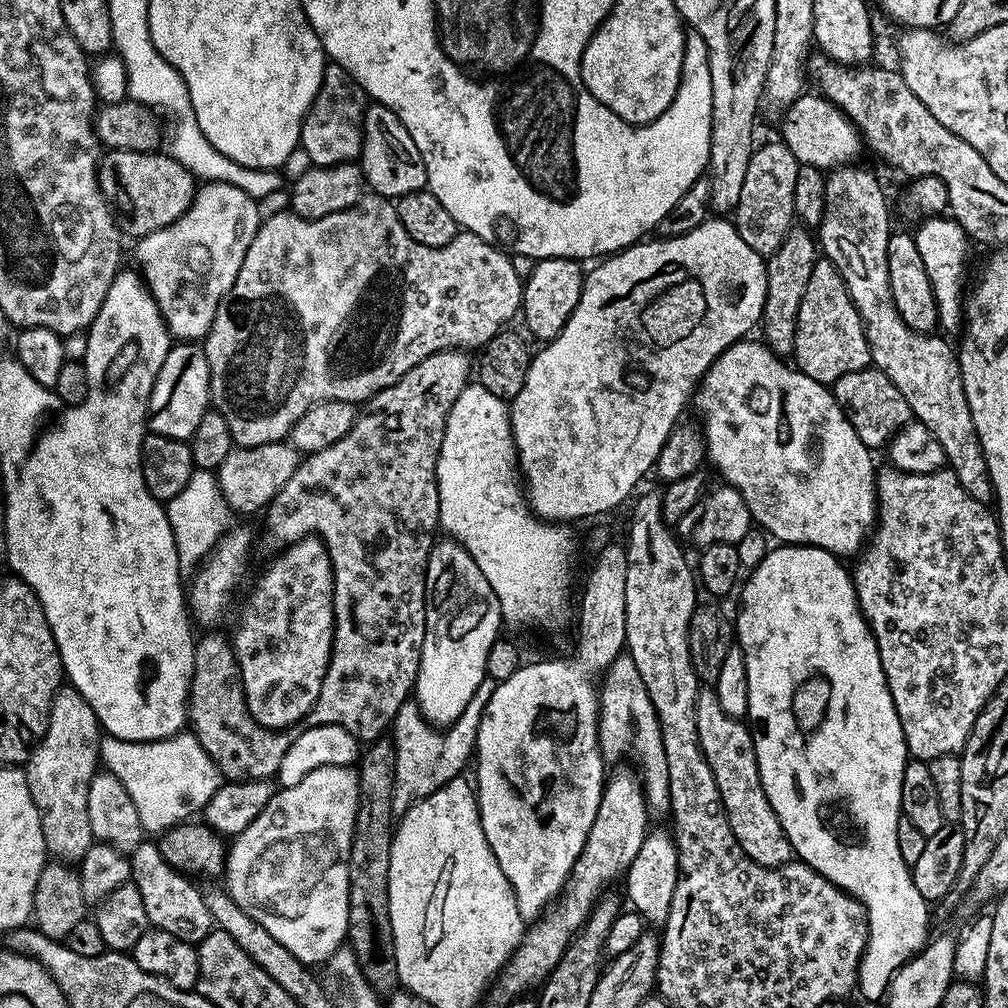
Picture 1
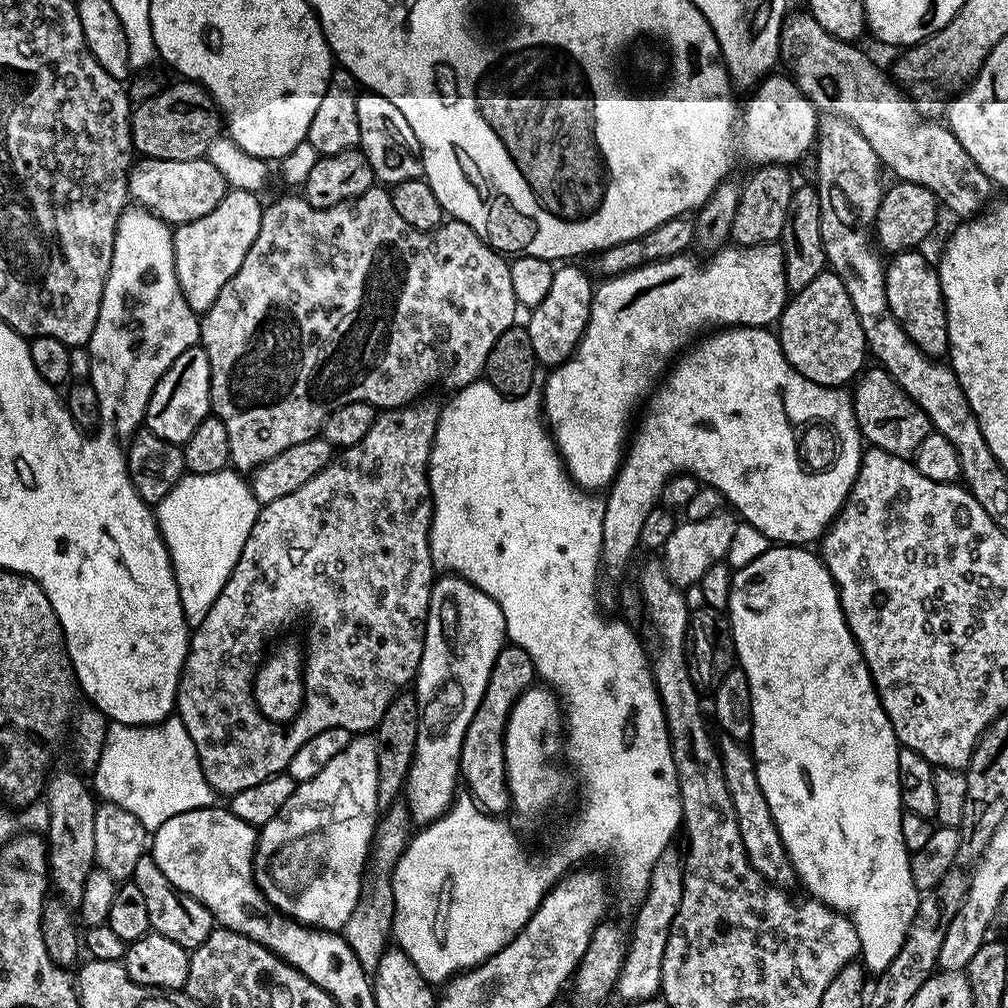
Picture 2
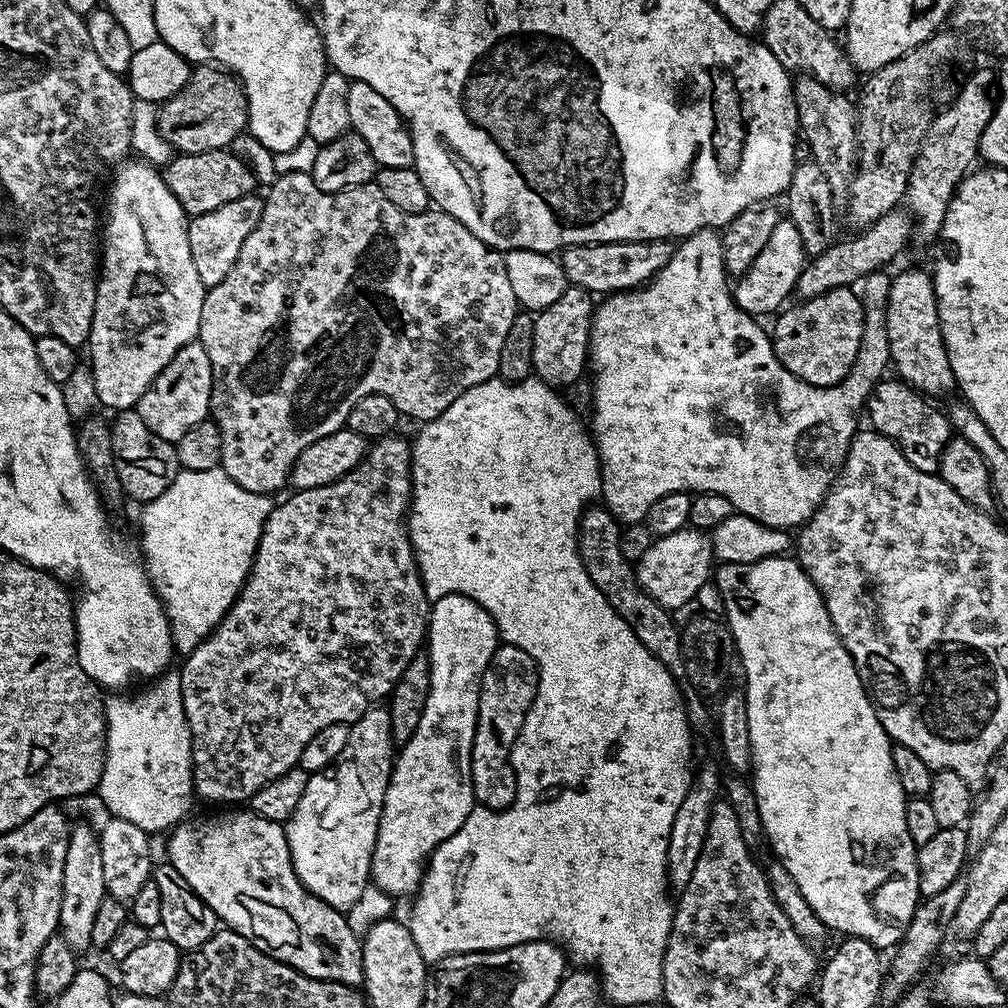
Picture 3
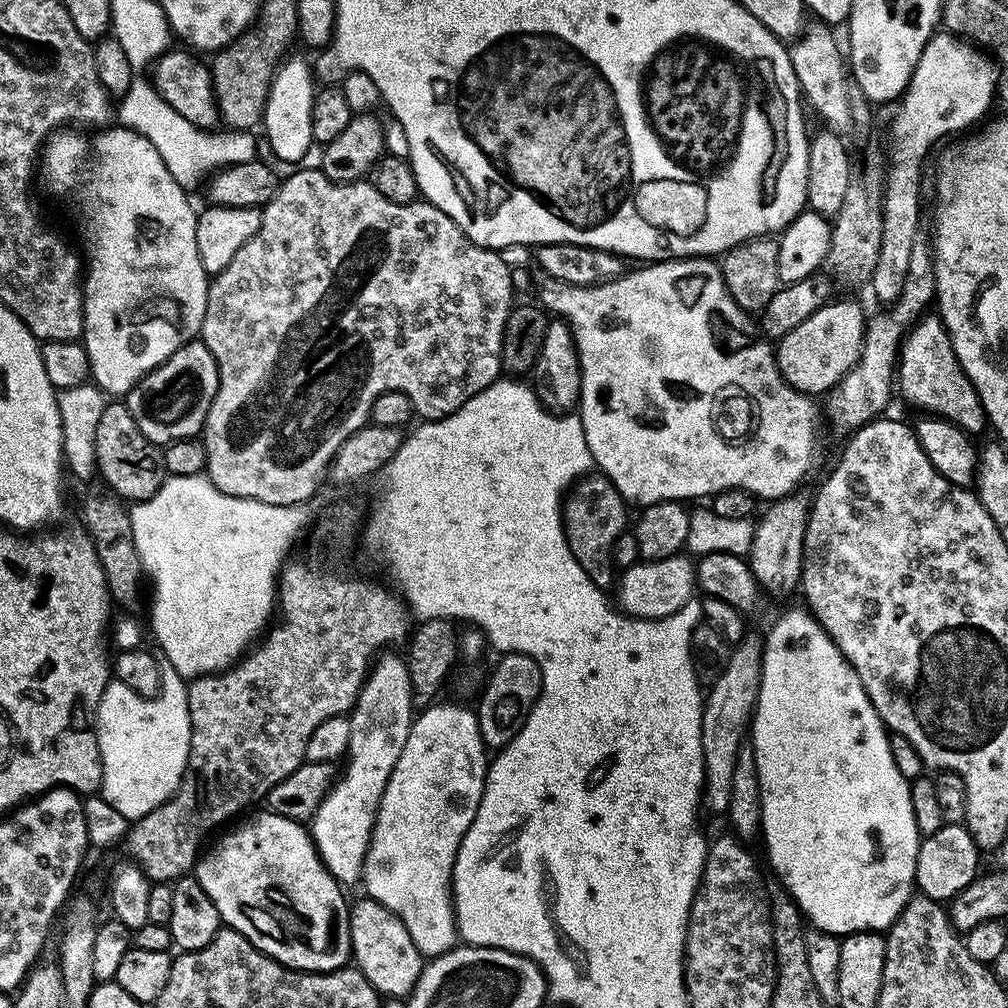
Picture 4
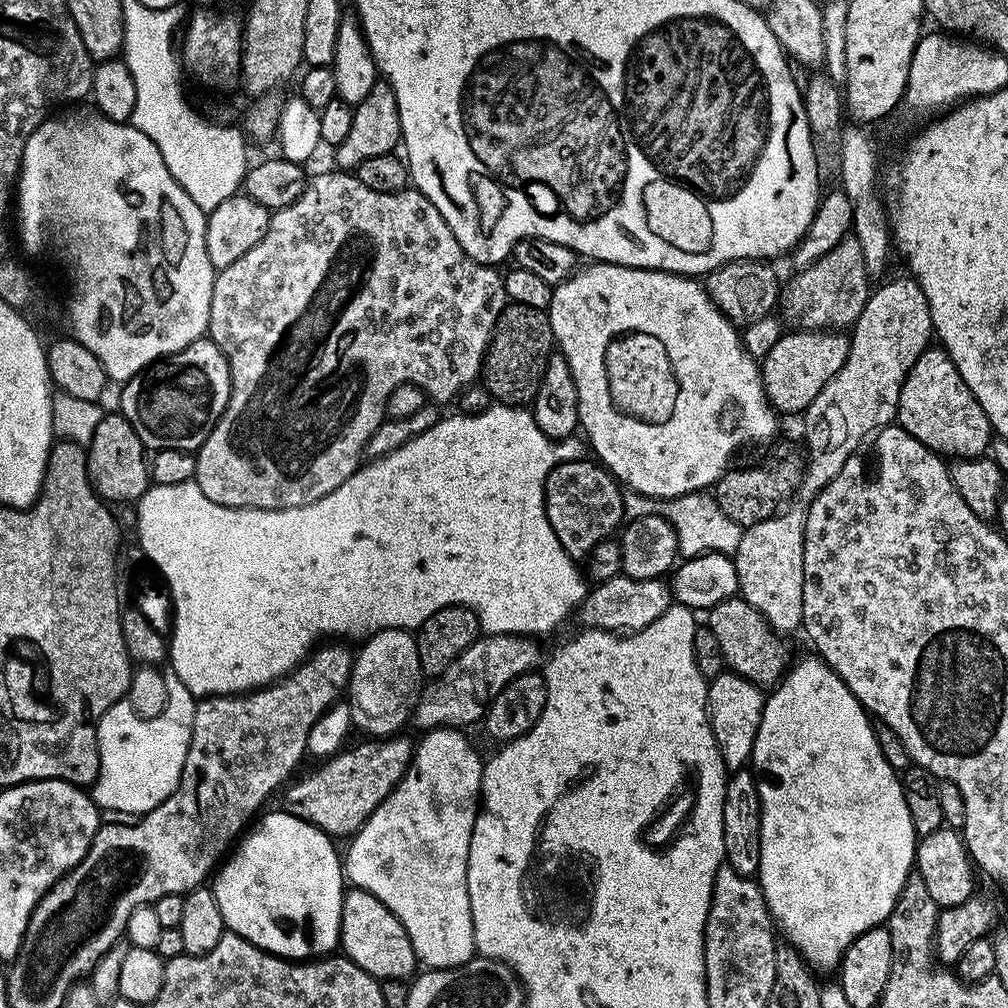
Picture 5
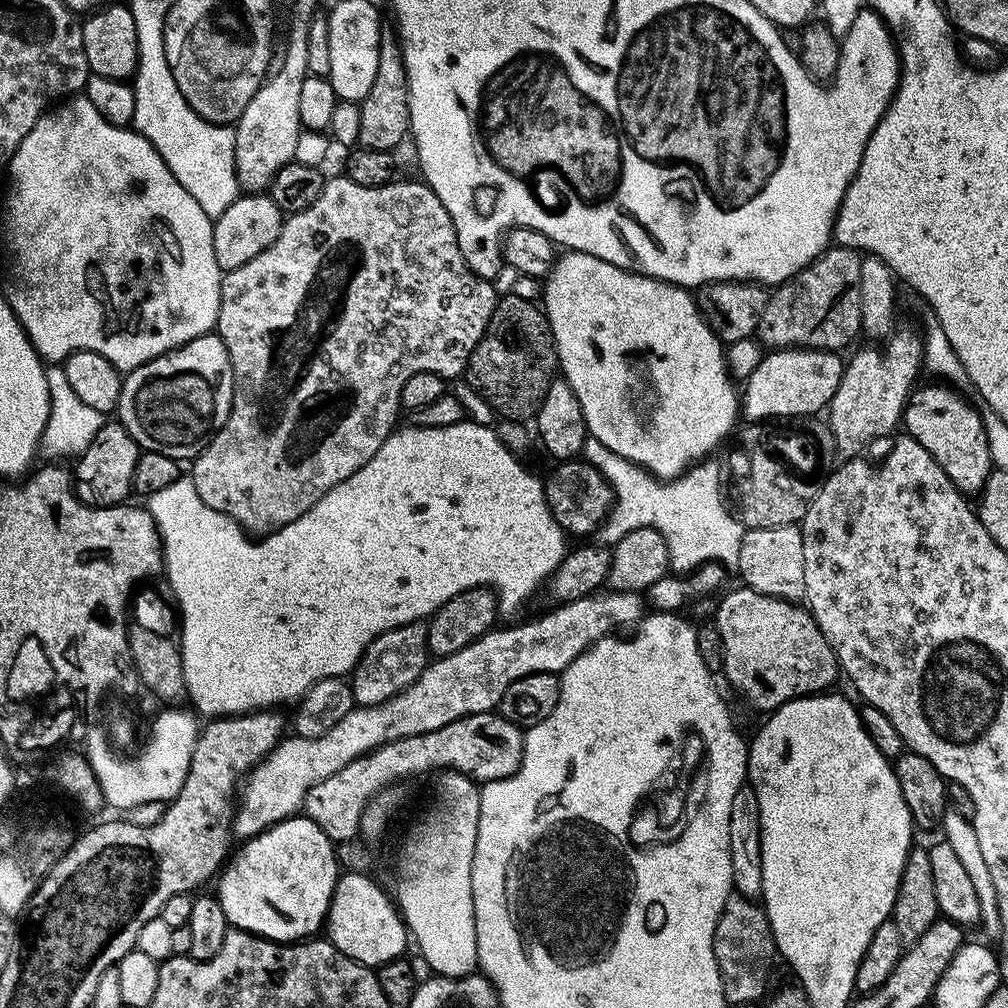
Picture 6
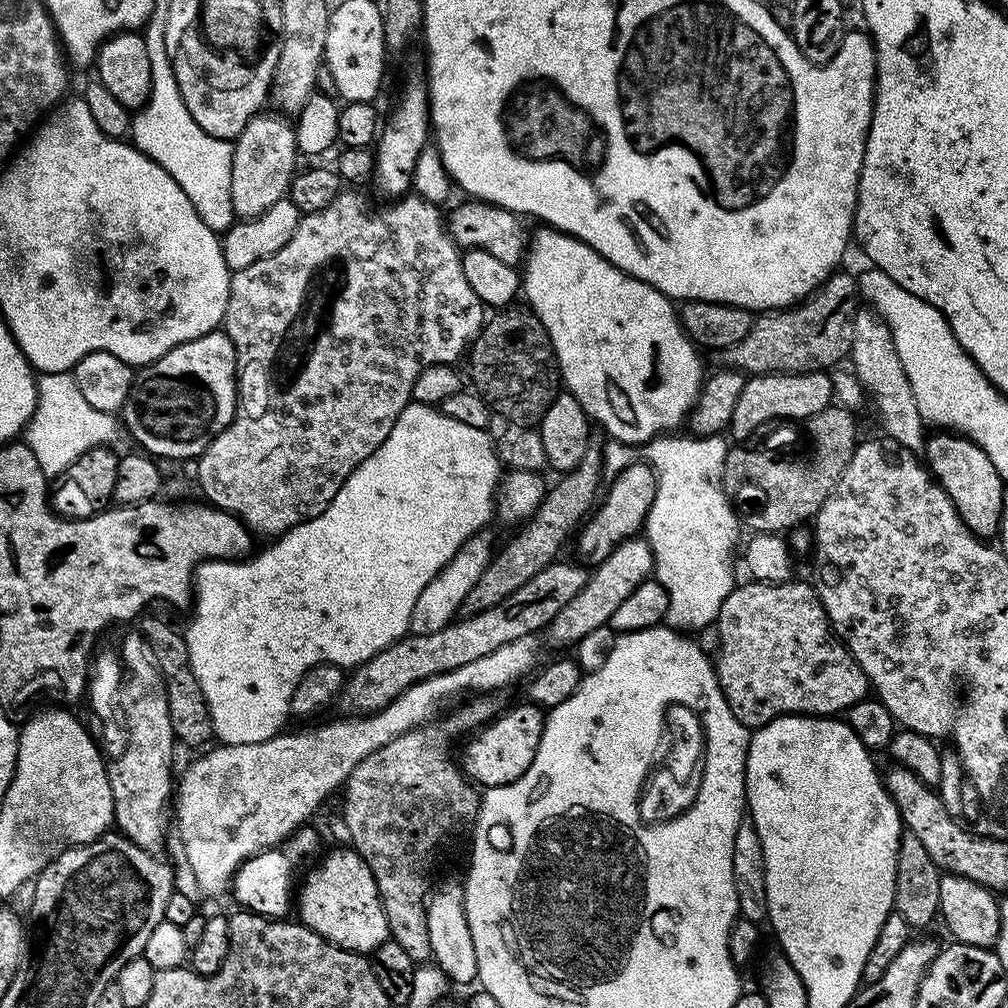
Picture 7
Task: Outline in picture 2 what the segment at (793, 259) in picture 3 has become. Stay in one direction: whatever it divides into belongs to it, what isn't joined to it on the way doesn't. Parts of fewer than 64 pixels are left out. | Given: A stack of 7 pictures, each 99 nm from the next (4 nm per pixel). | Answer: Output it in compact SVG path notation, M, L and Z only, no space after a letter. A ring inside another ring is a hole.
M779 243L757 244L755 248L725 246L719 249L713 256L716 256L713 260L708 260L705 264L698 265L697 268L696 260L692 257L692 254L675 256L674 258L666 258L665 260L655 260L646 266L638 266L629 272L623 272L617 276L609 276L601 279L599 281L601 284L597 283L595 285L592 294L592 309L588 315L588 325L582 334L582 338L576 343L575 352L563 364L557 364L549 371L552 373L549 374L544 388L542 387L542 411L548 425L548 431L552 434L552 441L556 443L556 449L560 452L560 459L564 461L564 467L567 468L569 476L581 488L585 490L600 490L596 488L601 488L601 490L604 490L616 479L616 472L620 468L620 461L626 451L626 437L629 435L630 425L633 423L632 411L640 403L643 405L651 397L654 389L661 383L666 369L693 341L703 337L705 333L715 329L717 326L763 328L765 326L775 325L779 321L781 314L784 312L784 306L790 299L790 289L786 282L786 274L784 273L784 249Z

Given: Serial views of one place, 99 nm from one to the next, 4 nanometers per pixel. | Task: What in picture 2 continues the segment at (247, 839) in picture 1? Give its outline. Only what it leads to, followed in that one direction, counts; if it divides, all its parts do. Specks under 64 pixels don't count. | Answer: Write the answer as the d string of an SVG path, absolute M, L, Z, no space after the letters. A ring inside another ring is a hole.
M368 734L353 735L342 754L322 766L314 778L299 781L289 791L286 806L282 806L282 810L278 810L278 814L258 832L259 859L268 863L268 876L273 886L288 895L286 916L325 930L343 929L362 897L360 879L364 876L364 864L366 868L370 860L379 805L376 742Z

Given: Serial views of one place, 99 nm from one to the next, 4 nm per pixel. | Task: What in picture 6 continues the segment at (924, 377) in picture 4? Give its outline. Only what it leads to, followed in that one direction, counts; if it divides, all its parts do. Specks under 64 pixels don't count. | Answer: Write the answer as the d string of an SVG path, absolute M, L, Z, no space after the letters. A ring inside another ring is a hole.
M917 387L909 395L902 417L903 431L911 440L918 442L918 446L922 446L922 450L926 450L926 454L942 466L942 470L946 470L946 478L954 482L957 490L965 494L979 494L986 478L994 470L983 415L979 411L976 413L956 393L959 391L955 387L940 387L944 388Z

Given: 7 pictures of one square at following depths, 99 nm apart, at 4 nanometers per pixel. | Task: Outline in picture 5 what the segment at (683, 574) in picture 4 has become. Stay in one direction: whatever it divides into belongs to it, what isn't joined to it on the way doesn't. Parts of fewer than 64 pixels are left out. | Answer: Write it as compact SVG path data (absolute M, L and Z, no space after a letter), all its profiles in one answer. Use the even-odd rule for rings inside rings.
M623 574L596 584L584 597L578 609L584 628L600 628L604 632L631 634L641 632L650 622L662 618L673 603L671 587L663 579L630 578Z

